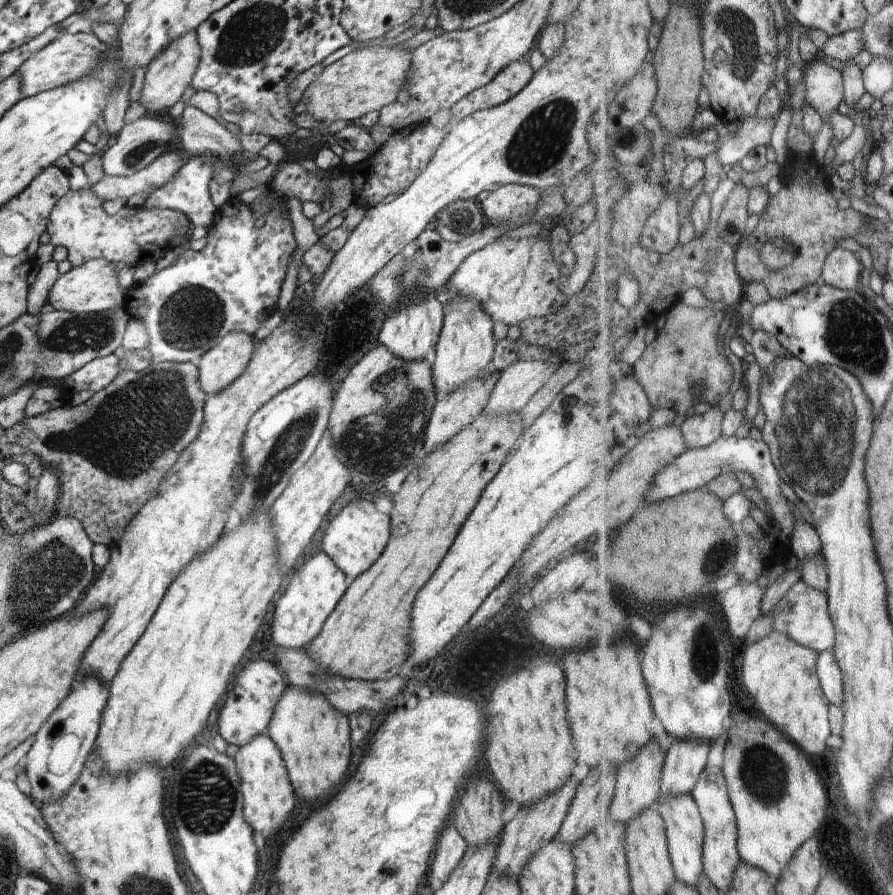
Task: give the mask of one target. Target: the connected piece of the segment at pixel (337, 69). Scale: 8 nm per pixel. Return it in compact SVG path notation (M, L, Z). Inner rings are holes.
M374 46L350 52L341 60L325 67L304 91L307 112L315 120L346 120L356 123L362 116L397 101L408 72L411 71L412 51L396 46Z

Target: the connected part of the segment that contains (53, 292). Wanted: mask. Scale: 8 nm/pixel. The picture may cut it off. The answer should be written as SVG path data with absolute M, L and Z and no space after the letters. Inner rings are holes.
M96 258L81 266L73 267L54 282L47 299L47 308L80 314L98 313L123 305L126 292L127 290L118 284L115 265L104 258Z

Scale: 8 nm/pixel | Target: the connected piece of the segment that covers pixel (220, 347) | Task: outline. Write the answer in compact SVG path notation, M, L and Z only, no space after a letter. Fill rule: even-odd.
M228 332L228 336L224 336L199 359L197 370L200 390L207 397L234 384L234 380L252 360L252 354L251 336L246 336L246 332Z

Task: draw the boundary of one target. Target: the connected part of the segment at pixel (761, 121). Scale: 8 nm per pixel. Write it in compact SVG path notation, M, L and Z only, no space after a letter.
M764 115L747 118L741 129L721 146L721 157L727 168L736 162L741 163L759 146L770 146L776 132L776 119Z

